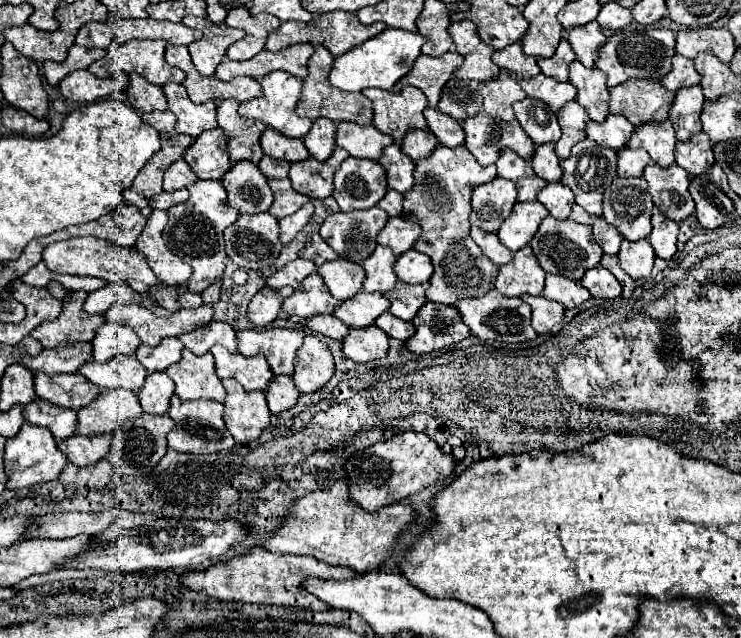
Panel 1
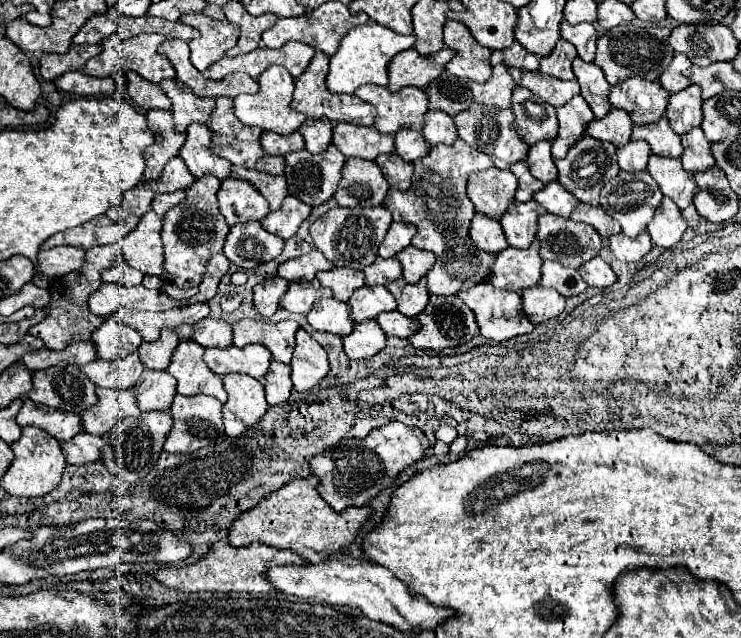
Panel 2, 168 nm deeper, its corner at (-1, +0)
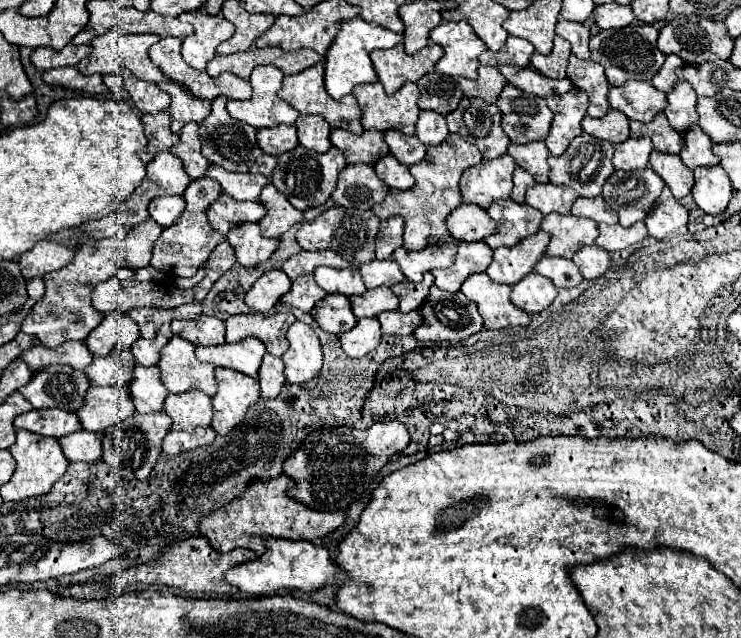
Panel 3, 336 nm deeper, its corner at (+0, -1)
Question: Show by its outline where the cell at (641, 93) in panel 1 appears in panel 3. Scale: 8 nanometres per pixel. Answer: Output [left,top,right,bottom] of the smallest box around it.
[609,81,667,123]

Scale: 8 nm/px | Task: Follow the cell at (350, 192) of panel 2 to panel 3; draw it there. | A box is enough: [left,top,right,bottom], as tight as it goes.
[331,163,387,209]

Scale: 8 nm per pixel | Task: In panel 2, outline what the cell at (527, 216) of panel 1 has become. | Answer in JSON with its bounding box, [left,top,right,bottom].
[498,200,546,248]

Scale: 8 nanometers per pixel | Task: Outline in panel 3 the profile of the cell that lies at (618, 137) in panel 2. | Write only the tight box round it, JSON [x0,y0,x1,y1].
[583,109,629,143]

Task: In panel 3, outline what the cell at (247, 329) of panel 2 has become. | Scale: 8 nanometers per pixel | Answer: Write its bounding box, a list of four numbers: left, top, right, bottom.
[225,313,297,357]

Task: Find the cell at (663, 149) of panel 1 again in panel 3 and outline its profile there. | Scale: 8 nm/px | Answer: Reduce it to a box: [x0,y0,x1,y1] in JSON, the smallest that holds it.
[631,113,683,155]

